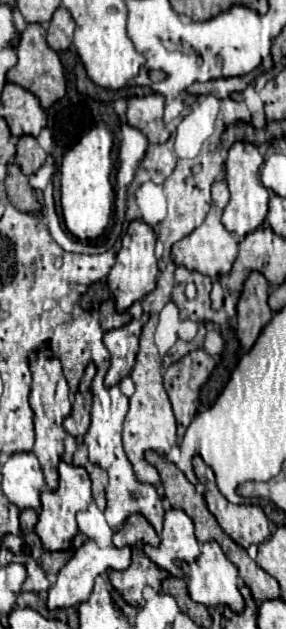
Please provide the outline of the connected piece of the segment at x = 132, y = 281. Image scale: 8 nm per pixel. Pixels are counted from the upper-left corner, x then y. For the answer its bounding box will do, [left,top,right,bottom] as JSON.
[108,222,158,312]

